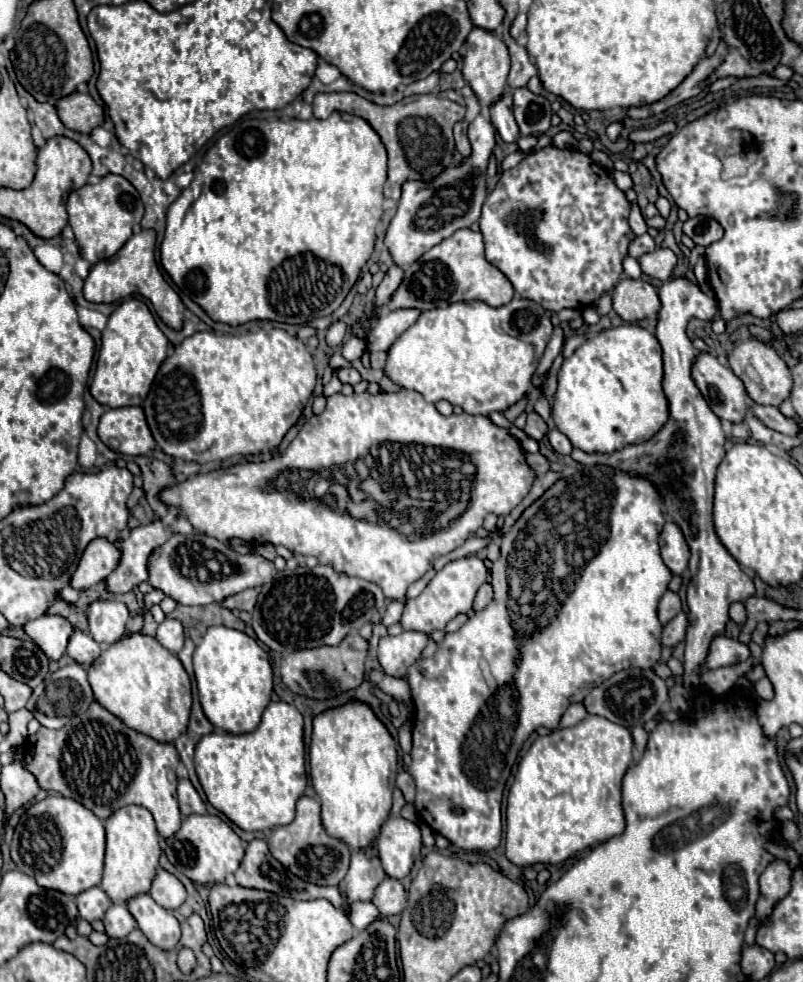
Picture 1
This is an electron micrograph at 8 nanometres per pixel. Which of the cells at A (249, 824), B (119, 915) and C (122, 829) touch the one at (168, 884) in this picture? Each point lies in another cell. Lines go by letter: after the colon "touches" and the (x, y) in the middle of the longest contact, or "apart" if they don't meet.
A: apart
B: apart
C: touches (153, 878)

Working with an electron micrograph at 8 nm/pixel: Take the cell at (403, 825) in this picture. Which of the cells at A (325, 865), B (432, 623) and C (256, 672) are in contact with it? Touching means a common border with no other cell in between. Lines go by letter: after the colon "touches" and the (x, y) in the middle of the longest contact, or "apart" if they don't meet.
A: apart
B: apart
C: apart

